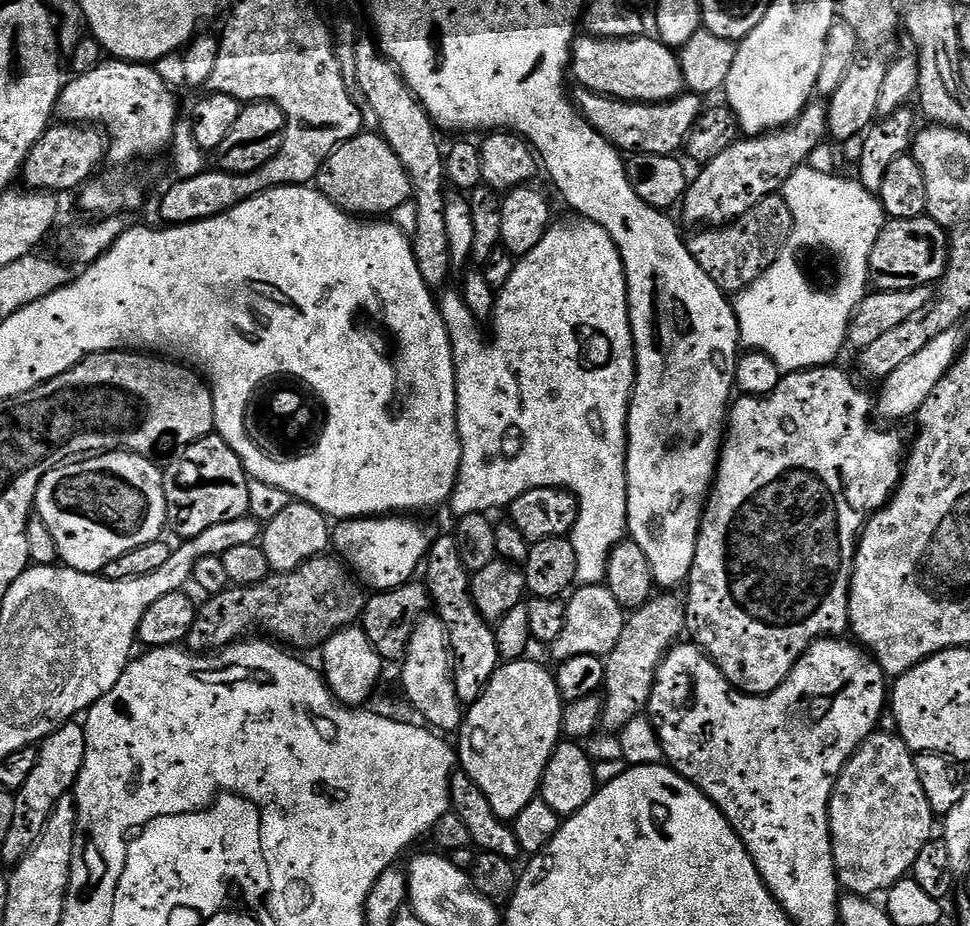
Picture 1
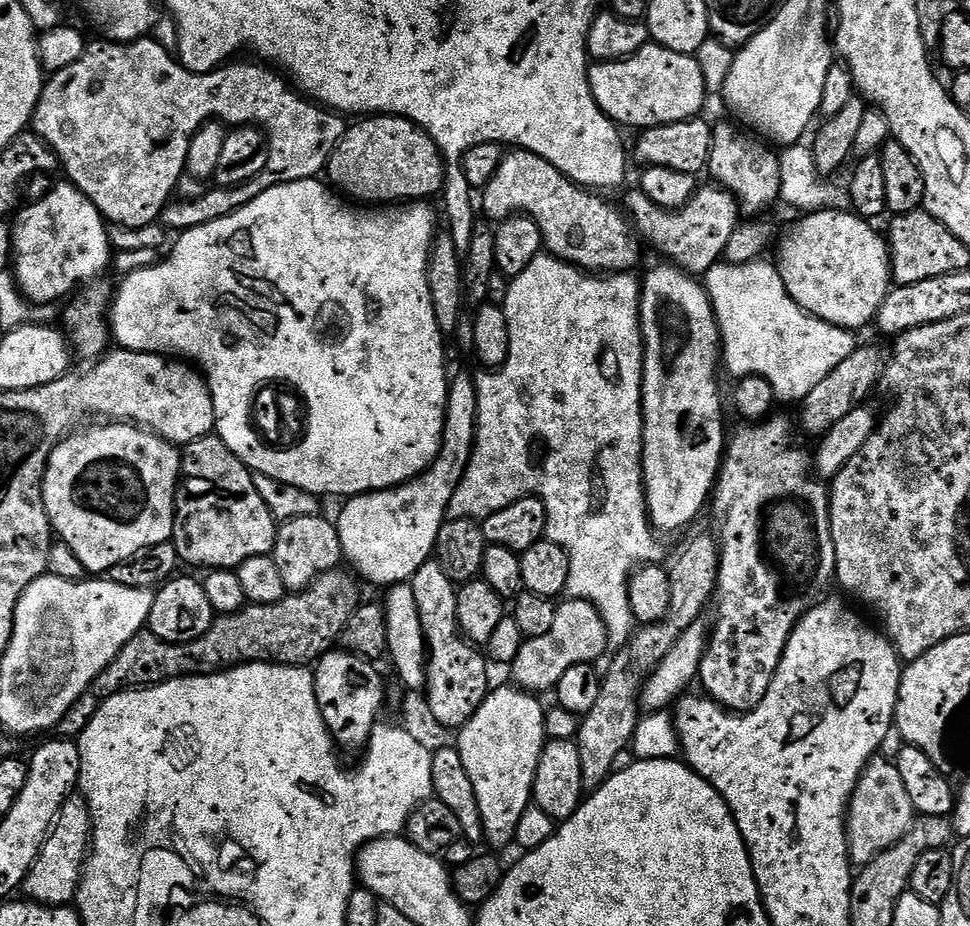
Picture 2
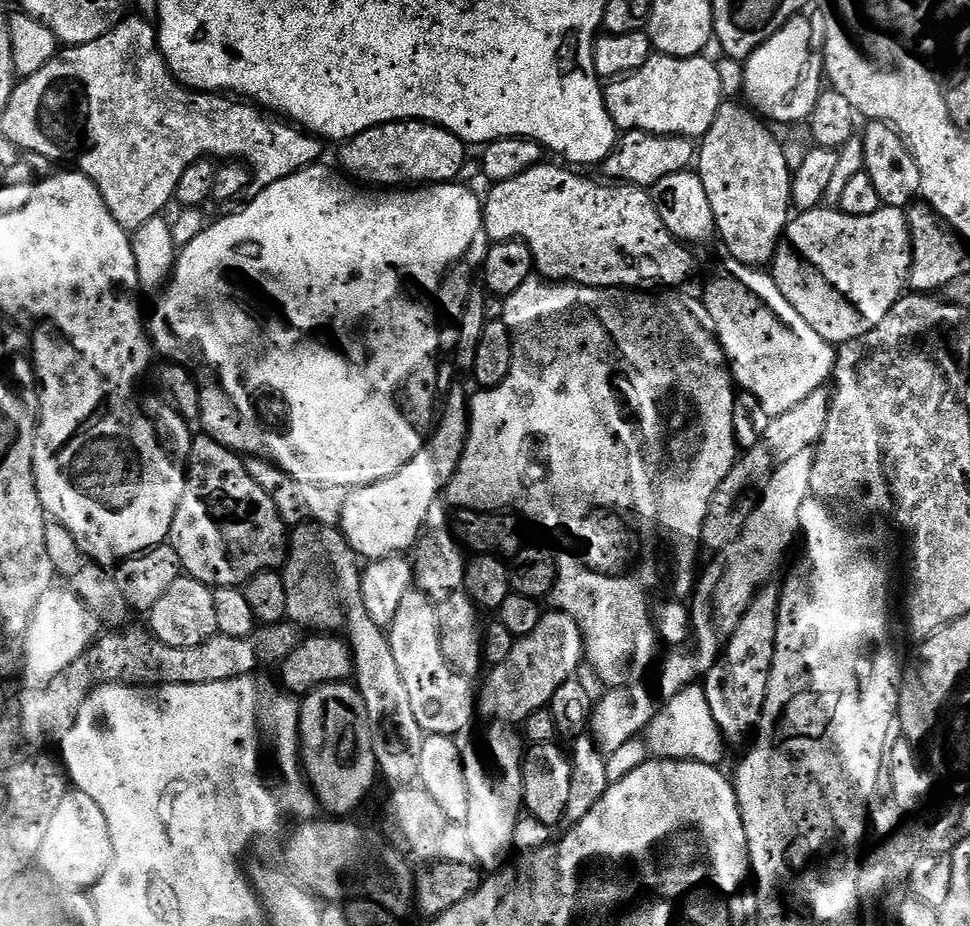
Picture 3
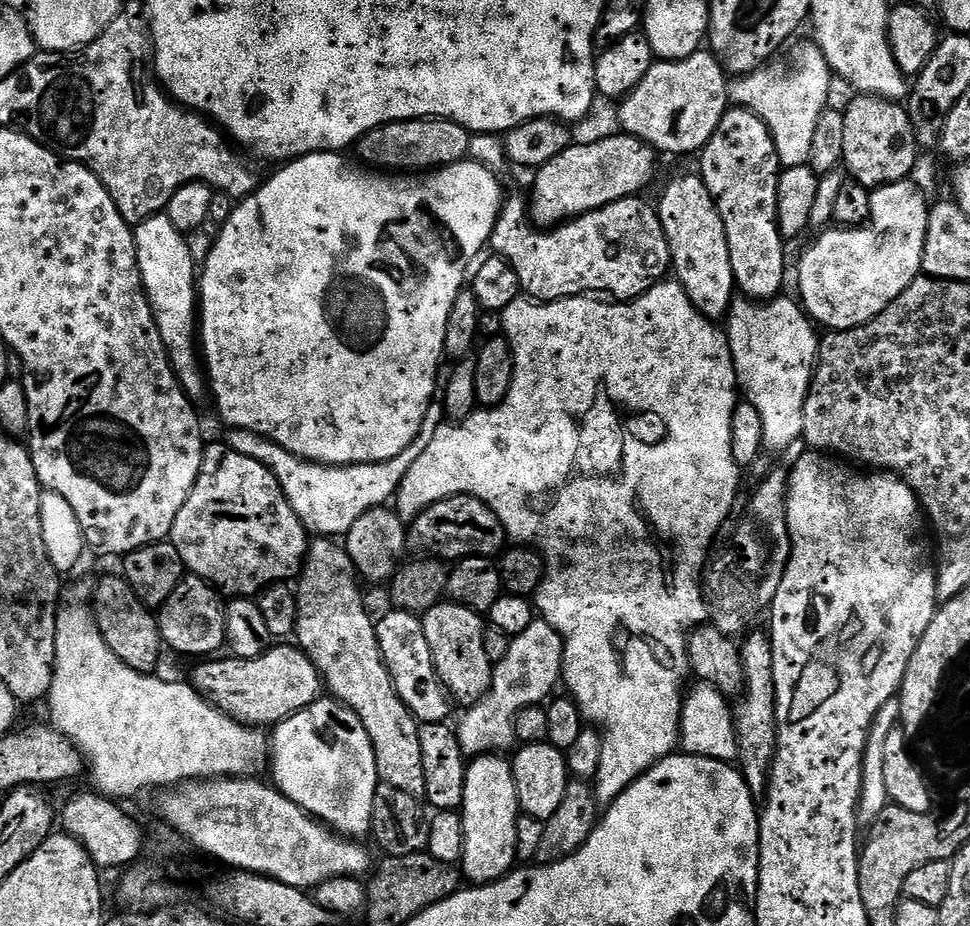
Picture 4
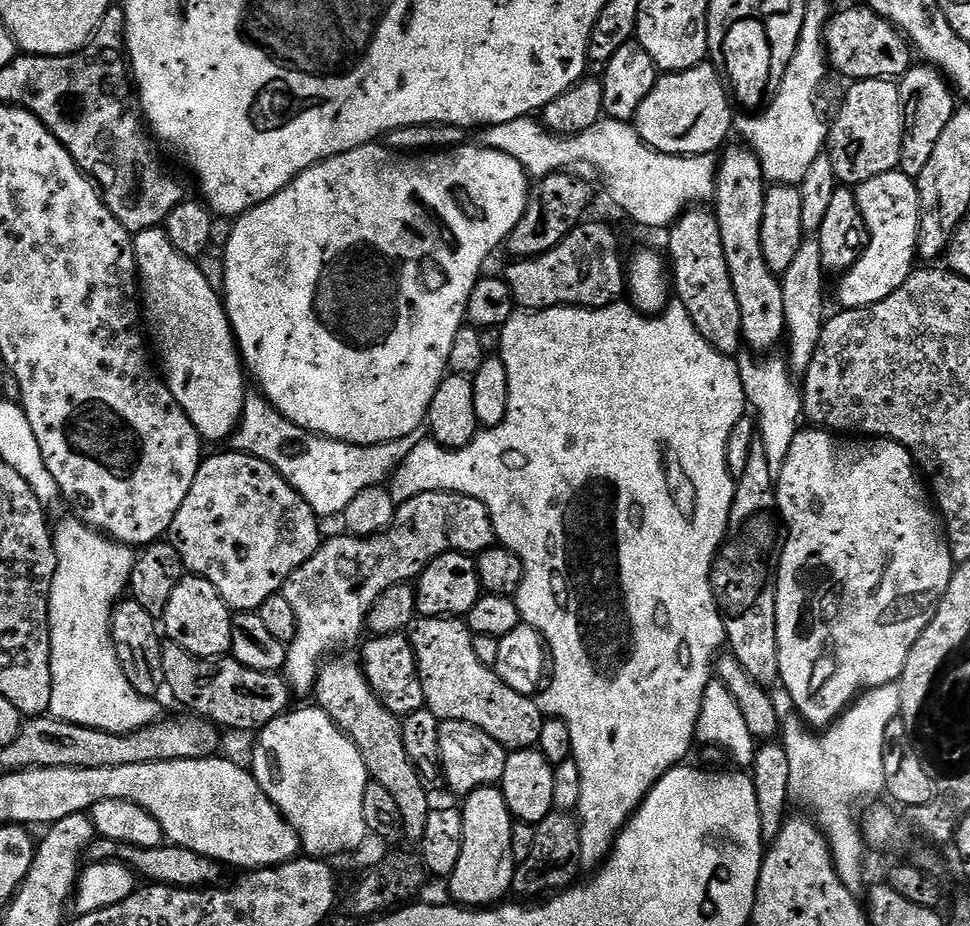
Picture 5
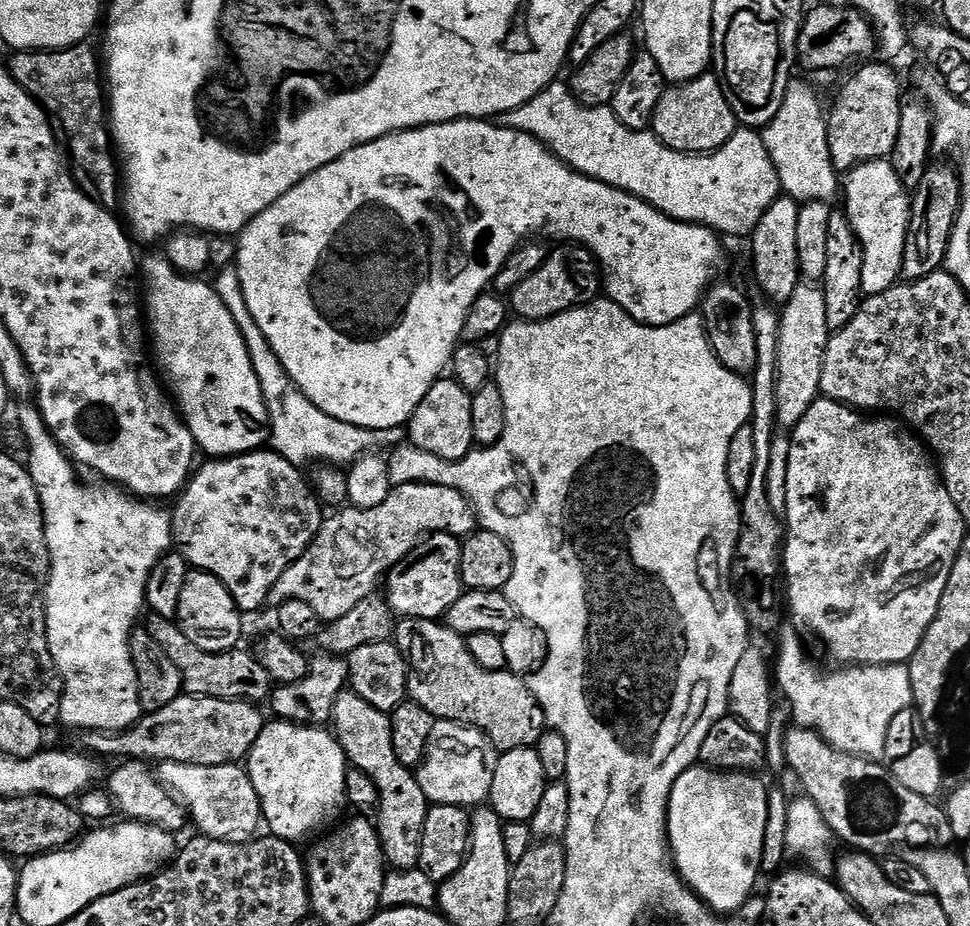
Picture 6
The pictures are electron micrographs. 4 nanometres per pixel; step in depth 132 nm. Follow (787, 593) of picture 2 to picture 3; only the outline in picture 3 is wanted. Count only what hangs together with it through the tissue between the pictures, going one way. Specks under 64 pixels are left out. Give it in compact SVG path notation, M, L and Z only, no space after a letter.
M765 586L756 593L746 614L742 614L734 634L723 645L715 666L702 680L706 702L710 702L714 722L718 722L718 730L729 745L740 744L744 739L747 741L755 733L762 718L774 662L780 609L780 588L772 587Z

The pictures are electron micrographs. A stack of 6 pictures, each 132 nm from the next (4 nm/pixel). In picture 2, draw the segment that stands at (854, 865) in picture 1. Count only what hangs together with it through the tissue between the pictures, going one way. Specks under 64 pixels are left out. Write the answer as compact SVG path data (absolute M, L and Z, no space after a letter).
M877 754L862 770L854 786L852 796L848 799L846 827L848 830L848 859L853 865L868 864L885 848L895 844L917 819L916 807L906 794L898 766L884 754Z

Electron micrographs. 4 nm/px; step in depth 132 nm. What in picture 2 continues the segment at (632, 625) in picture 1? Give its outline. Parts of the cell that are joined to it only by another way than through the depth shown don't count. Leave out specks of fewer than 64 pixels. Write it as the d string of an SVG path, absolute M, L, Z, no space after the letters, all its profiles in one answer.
M715 535L696 536L693 540L688 540L684 544L684 549L673 558L672 564L667 565L668 577L670 578L670 602L668 603L668 613L656 624L645 624L637 627L632 633L627 644L621 644L615 649L616 657L608 664L608 673L603 673L598 699L594 701L594 707L588 711L580 721L580 732L575 738L578 746L578 758L582 761L582 778L584 787L588 790L601 788L612 775L617 767L620 756L623 752L629 751L632 743L632 735L636 729L642 715L640 705L640 692L646 679L659 666L661 658L678 642L678 638L697 620L704 606L713 599L716 591L716 578L720 569L720 546Z

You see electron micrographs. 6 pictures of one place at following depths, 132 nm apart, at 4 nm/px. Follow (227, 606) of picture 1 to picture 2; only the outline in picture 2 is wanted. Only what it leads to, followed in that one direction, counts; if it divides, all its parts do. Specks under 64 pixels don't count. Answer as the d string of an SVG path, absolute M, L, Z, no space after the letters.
M344 570L324 572L317 580L313 580L303 592L285 594L273 604L248 604L225 616L217 615L212 621L210 630L202 634L202 638L194 638L194 642L171 644L158 634L147 630L134 634L132 638L116 655L114 660L92 684L91 689L80 696L70 713L73 733L79 734L86 730L92 715L101 703L116 695L117 692L127 692L133 688L150 688L154 684L165 684L168 680L181 680L184 676L209 676L219 672L229 672L242 664L285 664L291 668L315 665L316 661L326 652L333 651L340 635L346 630L350 618L361 607L360 588L344 573Z

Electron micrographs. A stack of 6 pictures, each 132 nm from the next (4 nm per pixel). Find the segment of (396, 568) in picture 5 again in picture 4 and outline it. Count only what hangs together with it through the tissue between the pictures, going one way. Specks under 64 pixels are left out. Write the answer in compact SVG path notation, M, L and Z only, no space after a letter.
M447 496L439 500L411 521L407 533L408 543L413 549L421 548L421 553L431 554L445 562L465 560L468 556L496 558L506 548L506 533L502 522L498 522L498 514L473 496Z

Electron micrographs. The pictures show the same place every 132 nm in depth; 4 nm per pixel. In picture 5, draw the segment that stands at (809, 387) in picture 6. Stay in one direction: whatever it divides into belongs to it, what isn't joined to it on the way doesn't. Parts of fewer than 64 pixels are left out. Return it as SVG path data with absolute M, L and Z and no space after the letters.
M805 238L802 246L790 262L790 270L782 273L780 285L782 298L786 305L786 345L788 353L786 359L791 371L802 374L810 366L810 358L814 358L814 350L818 346L818 338L822 338L826 311L824 312L824 263L819 239Z

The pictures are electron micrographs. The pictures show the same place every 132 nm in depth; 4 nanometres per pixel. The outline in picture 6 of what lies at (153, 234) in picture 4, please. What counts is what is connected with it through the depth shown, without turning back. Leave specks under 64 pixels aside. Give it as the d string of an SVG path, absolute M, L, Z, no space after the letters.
M163 255L143 257L142 263L138 268L139 275L142 277L142 308L146 313L146 328L150 333L150 352L154 357L155 367L170 393L183 421L187 424L190 434L196 439L196 447L201 453L205 452L208 458L227 458L229 456L240 456L243 452L255 452L263 449L270 440L270 429L268 427L268 411L266 402L262 394L262 386L258 382L258 374L254 374L254 366L250 362L250 354L242 334L238 330L238 322L230 318L230 310L222 306L222 298L218 298L215 287L211 283L203 284L205 281L191 276L182 276L176 273L174 266L165 260Z

